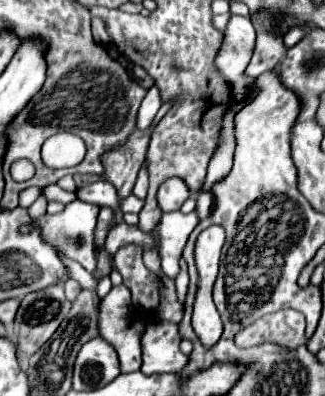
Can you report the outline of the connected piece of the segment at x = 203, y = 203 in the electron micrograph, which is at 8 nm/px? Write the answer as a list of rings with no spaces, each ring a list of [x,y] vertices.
[[[200,193],[196,213],[200,215],[200,219],[204,219],[210,215],[210,211],[212,211],[212,193]]]

